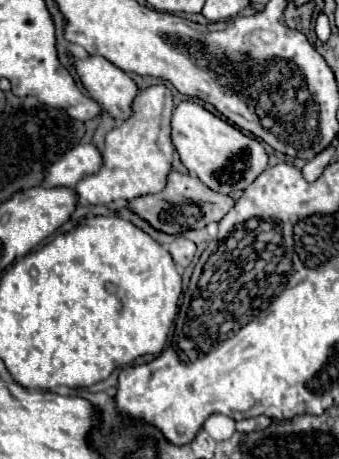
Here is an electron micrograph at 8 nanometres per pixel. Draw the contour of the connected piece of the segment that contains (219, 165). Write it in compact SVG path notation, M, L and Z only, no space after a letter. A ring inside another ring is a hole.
M181 100L171 114L171 142L177 150L183 166L189 170L191 176L197 176L205 186L215 192L221 192L221 186L227 186L231 194L231 184L225 184L225 178L231 176L233 160L245 158L245 174L235 184L237 190L245 190L265 168L267 168L267 152L255 138L245 136L239 128L229 124L227 120L211 114L201 104L191 100Z

